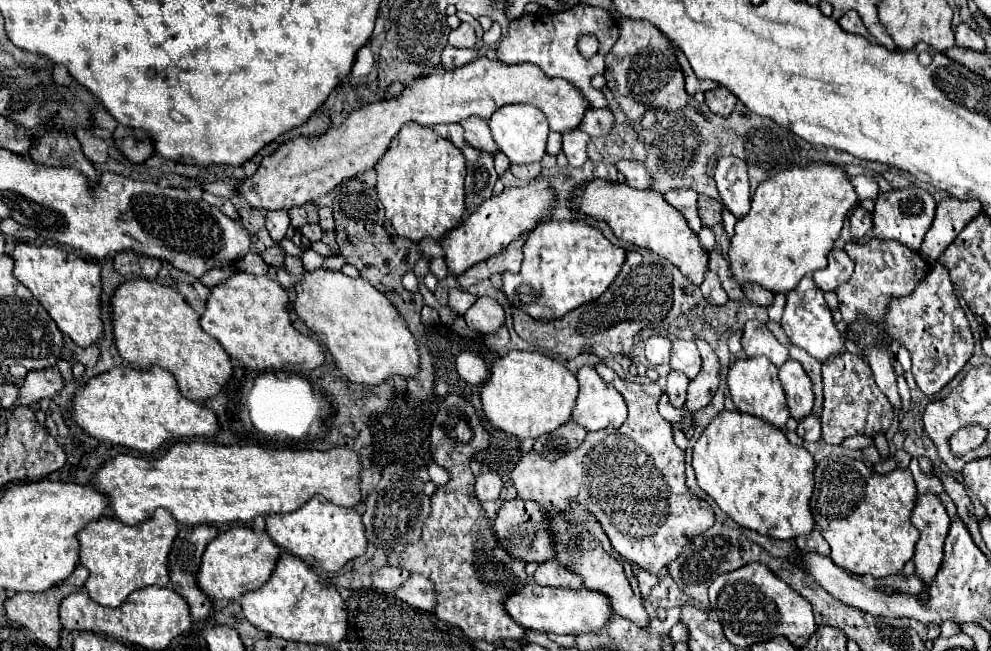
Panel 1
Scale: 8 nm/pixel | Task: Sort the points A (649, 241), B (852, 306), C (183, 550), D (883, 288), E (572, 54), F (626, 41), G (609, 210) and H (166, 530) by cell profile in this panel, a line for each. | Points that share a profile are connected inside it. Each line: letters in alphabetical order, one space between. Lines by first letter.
A G
B D
C
E
F
H

